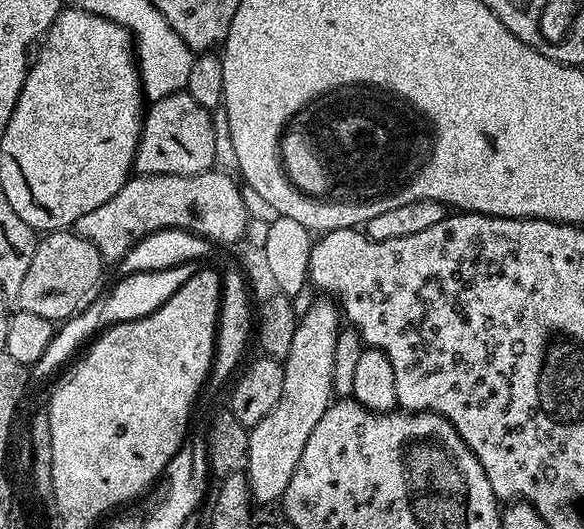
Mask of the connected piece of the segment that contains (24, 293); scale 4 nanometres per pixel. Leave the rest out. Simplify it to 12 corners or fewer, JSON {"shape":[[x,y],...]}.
{"shape":[[73,230],[47,232],[17,307],[70,320],[103,295],[104,261]]}

